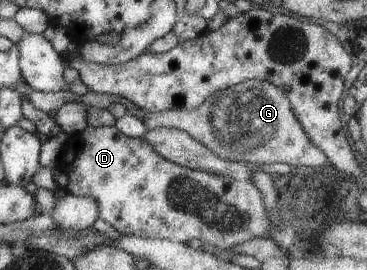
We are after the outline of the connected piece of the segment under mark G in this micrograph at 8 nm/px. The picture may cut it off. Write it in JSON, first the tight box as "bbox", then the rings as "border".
{"bbox":[139,80,329,167],"border":[[[244,80],[215,91],[192,109],[182,107],[165,112],[142,110],[139,120],[147,130],[164,126],[185,131],[223,160],[252,162],[257,166],[272,162],[310,167],[329,163],[322,150],[311,144],[293,114],[286,94],[266,80]]]}

